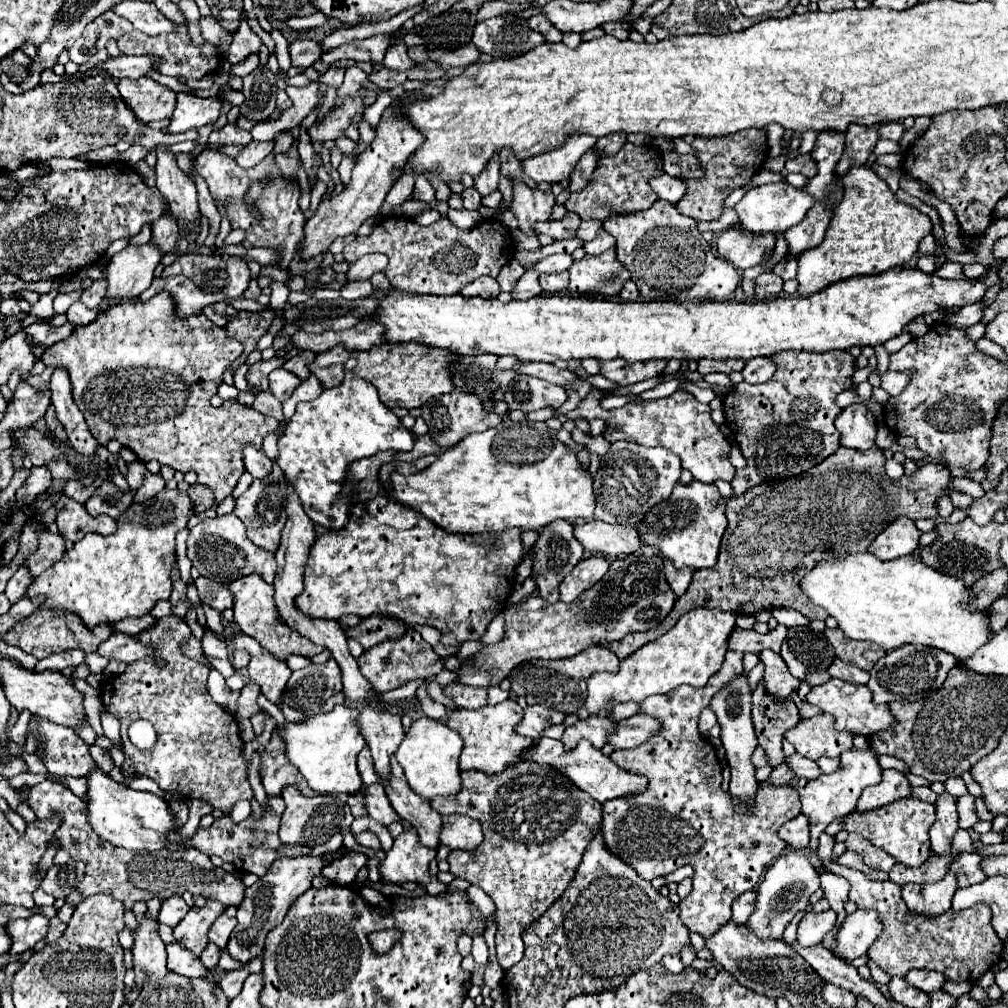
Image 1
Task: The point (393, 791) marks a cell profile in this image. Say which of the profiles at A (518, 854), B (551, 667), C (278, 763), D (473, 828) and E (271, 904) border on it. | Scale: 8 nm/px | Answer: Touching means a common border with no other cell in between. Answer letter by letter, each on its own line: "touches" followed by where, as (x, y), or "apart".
A: touches (434, 808)
B: apart
C: apart
D: touches (441, 829)
E: apart

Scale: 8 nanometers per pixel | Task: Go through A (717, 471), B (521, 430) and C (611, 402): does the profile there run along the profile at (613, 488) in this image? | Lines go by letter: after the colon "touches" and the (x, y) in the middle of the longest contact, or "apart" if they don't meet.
A: touches (652, 446)
B: touches (595, 497)
C: apart

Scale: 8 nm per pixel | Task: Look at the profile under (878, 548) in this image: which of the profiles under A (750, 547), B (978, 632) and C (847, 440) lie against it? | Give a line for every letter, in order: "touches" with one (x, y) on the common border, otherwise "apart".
A: touches (887, 525)
B: touches (889, 559)
C: apart

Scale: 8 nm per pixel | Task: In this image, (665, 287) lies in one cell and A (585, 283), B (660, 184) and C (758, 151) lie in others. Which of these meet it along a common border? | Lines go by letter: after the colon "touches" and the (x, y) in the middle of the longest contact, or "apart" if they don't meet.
A: touches (622, 263)
B: touches (666, 200)
C: touches (685, 215)

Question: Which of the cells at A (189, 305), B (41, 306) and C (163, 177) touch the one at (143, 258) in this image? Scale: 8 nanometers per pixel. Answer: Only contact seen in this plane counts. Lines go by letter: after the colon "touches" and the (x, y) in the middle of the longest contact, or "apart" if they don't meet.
A: touches (147, 287)
B: apart
C: apart

